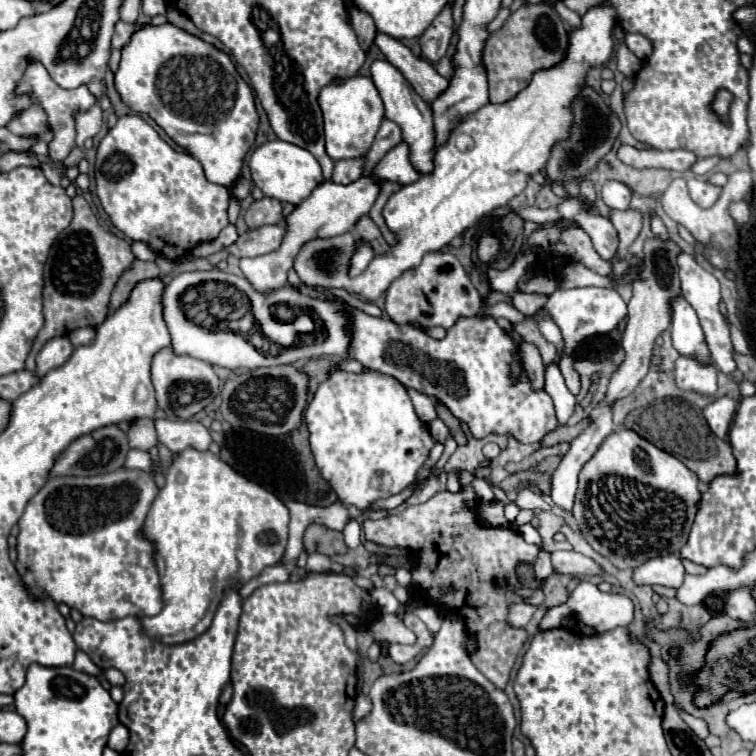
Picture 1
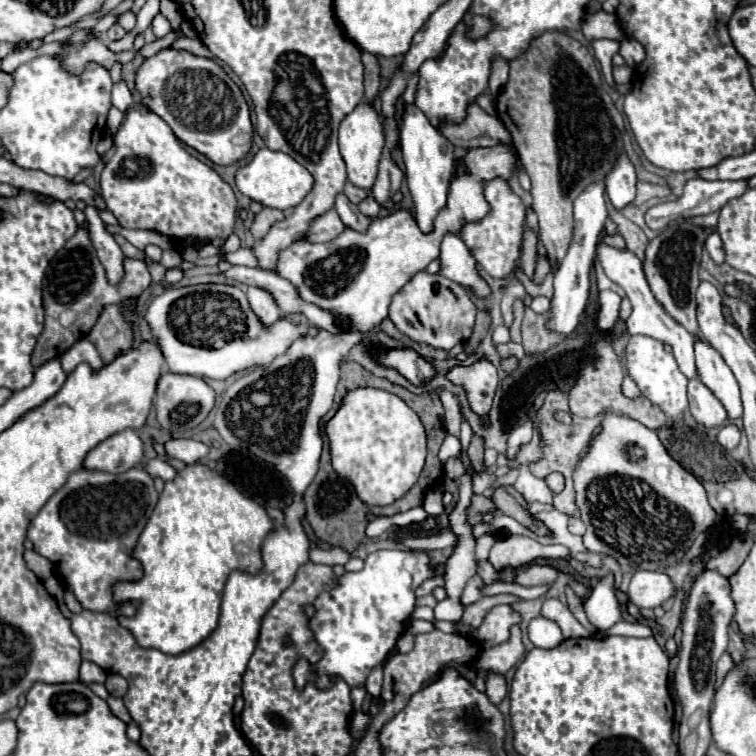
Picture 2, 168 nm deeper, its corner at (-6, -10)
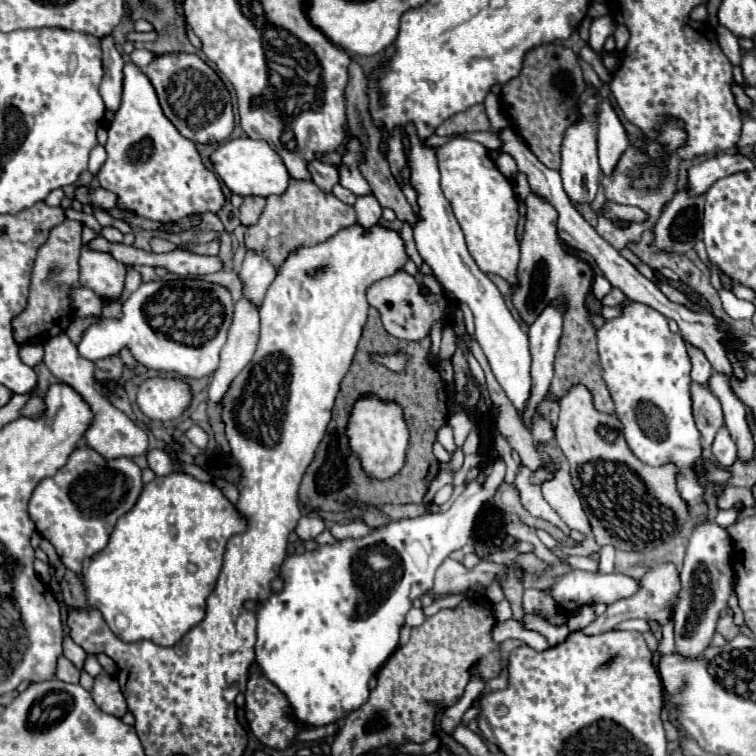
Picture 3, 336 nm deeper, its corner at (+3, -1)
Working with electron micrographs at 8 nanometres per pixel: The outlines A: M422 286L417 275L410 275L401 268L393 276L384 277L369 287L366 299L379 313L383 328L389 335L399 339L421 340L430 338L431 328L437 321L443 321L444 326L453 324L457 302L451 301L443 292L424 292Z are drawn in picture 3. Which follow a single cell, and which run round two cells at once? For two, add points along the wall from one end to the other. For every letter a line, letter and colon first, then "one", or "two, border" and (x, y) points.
A: one

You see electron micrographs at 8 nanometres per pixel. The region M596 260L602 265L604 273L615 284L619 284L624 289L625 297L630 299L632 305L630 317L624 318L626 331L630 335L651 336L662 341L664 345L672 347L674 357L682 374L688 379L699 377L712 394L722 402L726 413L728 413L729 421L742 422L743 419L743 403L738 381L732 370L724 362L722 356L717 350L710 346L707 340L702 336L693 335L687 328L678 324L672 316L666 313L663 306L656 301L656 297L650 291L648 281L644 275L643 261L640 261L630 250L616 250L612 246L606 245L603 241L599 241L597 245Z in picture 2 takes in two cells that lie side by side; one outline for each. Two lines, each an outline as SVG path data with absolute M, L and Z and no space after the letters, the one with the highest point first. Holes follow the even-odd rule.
M599 241L597 245L596 260L602 265L604 273L615 284L624 289L625 297L630 299L632 305L630 317L624 318L626 331L630 335L651 336L662 341L664 345L672 347L674 357L682 374L688 379L698 377L698 369L695 360L695 335L687 328L678 324L672 316L666 313L663 306L656 301L656 297L650 291L648 281L644 275L643 261L640 261L630 250L616 250L612 246Z
M695 335L695 360L699 380L722 402L729 421L742 422L743 403L738 381L717 350Z

